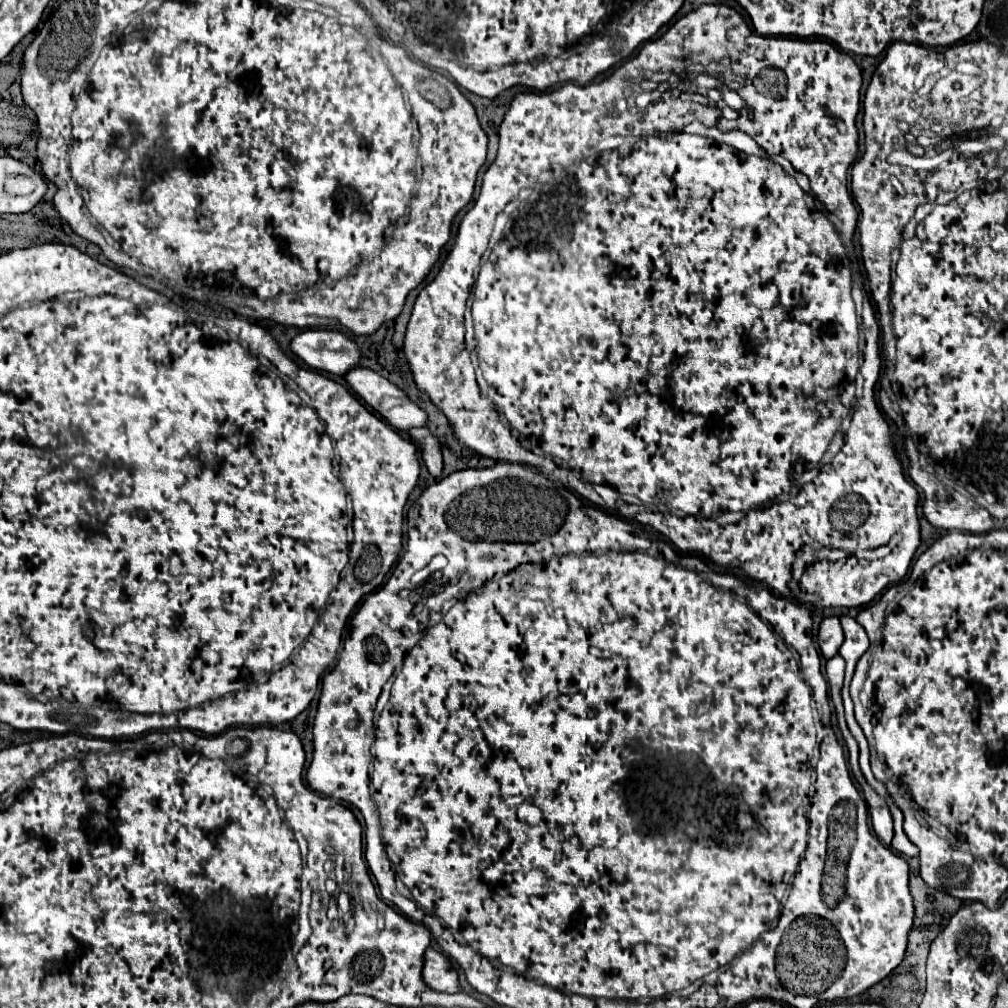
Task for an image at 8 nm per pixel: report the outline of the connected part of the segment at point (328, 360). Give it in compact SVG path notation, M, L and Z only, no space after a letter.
M308 329L292 339L292 351L312 369L344 377L346 371L360 365L360 347L342 331Z

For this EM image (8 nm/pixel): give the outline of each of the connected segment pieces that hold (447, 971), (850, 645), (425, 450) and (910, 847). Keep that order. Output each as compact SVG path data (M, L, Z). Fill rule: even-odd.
M436 949L426 951L422 975L424 975L426 985L432 987L434 991L444 991L444 993L458 993L460 991L460 981L458 981L456 969L452 967L450 959Z
M842 615L840 623L842 623L842 629L844 629L844 643L842 643L838 653L846 661L846 677L844 677L844 687L842 687L842 699L844 699L846 709L850 709L848 703L852 703L852 701L850 701L850 695L848 695L848 685L850 685L850 679L852 679L852 673L854 673L854 667L856 667L858 659L864 655L864 651L868 649L870 643L868 643L868 635L866 635L864 627L858 625L856 619L852 619L848 615Z
M426 427L410 429L410 437L414 437L420 443L422 459L424 459L430 475L440 477L440 473L442 473L442 445L440 445L440 441Z
M890 807L892 809L892 817L894 817L894 839L892 839L892 849L908 855L908 857L916 857L918 855L918 847L906 837L904 829L902 829L902 811L898 807Z

